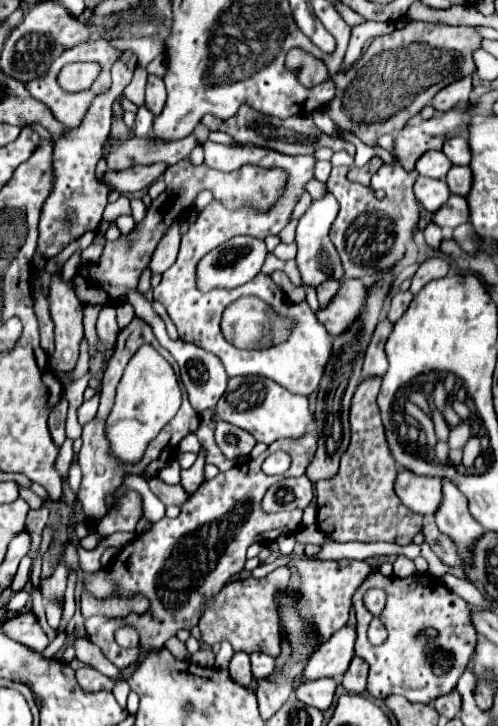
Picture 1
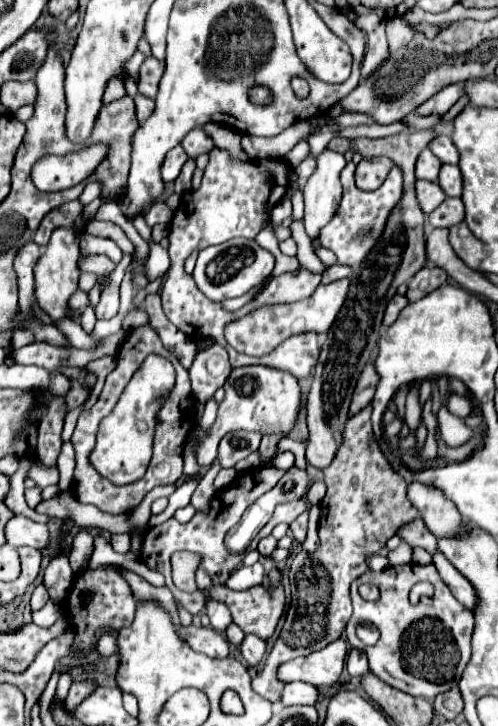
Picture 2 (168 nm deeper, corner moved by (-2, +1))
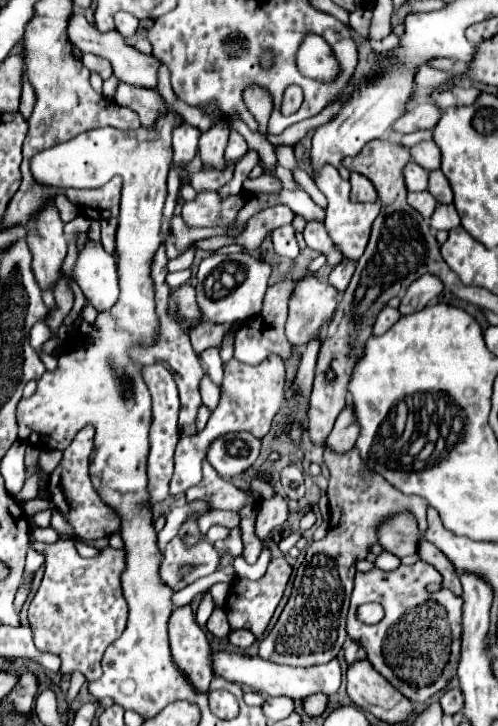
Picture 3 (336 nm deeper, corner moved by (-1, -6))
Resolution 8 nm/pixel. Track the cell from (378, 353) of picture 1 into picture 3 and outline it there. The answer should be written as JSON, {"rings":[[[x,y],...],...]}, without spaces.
{"rings":[[[348,405],[338,415],[334,429],[326,439],[326,447],[330,447],[332,451],[338,451],[338,453],[344,453],[354,447],[356,439],[358,439],[358,421],[354,419],[354,409]]]}

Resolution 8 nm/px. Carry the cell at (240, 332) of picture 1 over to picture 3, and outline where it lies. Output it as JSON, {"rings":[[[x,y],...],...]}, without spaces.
{"rings":[[[314,275],[304,277],[296,285],[286,321],[286,337],[294,347],[320,339],[322,325],[328,323],[336,311],[336,293],[334,287],[324,285]]]}

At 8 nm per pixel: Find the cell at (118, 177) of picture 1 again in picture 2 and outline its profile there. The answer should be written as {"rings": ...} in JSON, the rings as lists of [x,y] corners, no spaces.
{"rings":[[[181,144],[175,146],[175,148],[167,154],[167,158],[165,158],[163,166],[161,166],[161,176],[163,176],[163,180],[165,180],[165,182],[175,182],[177,176],[181,174],[183,164],[187,162],[187,158],[189,158],[189,156],[185,154],[183,146],[181,146]]]}

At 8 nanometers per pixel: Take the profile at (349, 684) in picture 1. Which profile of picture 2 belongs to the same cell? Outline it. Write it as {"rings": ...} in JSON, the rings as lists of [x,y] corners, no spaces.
{"rings":[[[351,648],[347,656],[347,670],[351,676],[365,676],[369,672],[367,654],[363,650]]]}

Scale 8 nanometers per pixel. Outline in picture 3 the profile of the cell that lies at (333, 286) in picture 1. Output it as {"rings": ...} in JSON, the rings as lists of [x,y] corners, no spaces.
{"rings":[[[344,259],[340,265],[336,265],[336,267],[332,269],[328,281],[330,281],[332,287],[336,287],[336,289],[342,293],[342,291],[348,287],[348,283],[350,283],[352,273],[354,273],[354,263],[348,261],[348,259]]]}

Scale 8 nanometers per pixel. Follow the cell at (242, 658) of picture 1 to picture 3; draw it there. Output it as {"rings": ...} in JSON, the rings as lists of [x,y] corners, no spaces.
{"rings":[[[214,609],[212,617],[208,619],[208,631],[214,635],[214,637],[220,637],[220,639],[226,639],[226,635],[230,635],[230,625],[228,625],[228,619],[226,619],[226,613],[222,609]]]}

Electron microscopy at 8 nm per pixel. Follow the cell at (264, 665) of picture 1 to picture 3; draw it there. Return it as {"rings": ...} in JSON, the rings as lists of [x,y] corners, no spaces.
{"rings":[[[238,629],[238,631],[232,631],[232,633],[230,633],[228,641],[230,641],[234,647],[248,649],[248,647],[252,647],[252,645],[254,645],[256,637],[254,637],[250,631],[246,631],[246,629]]]}

